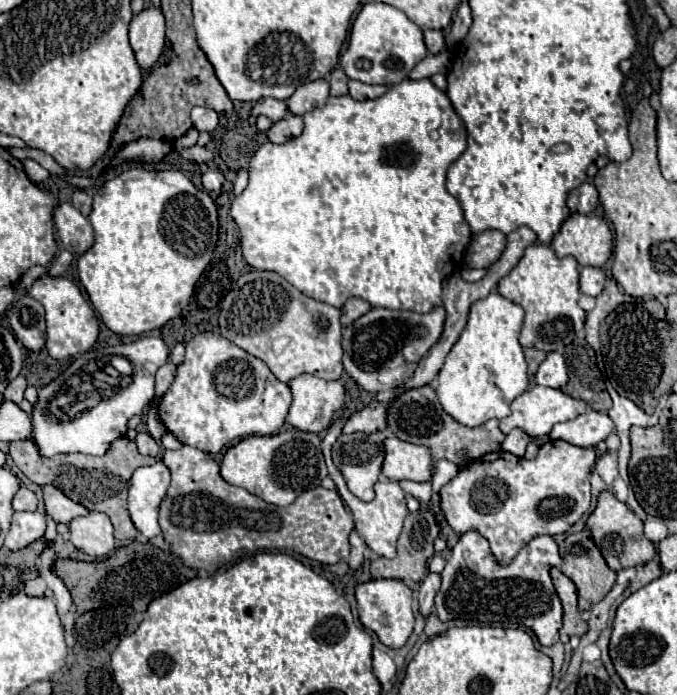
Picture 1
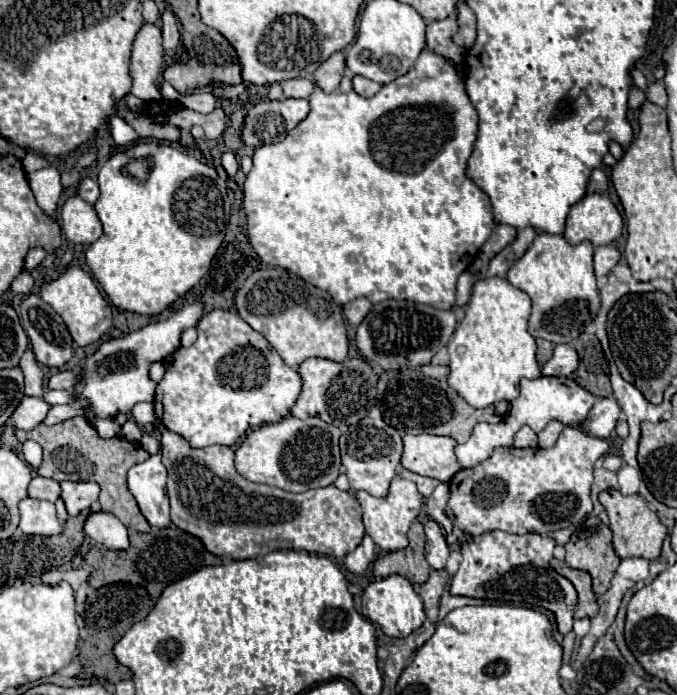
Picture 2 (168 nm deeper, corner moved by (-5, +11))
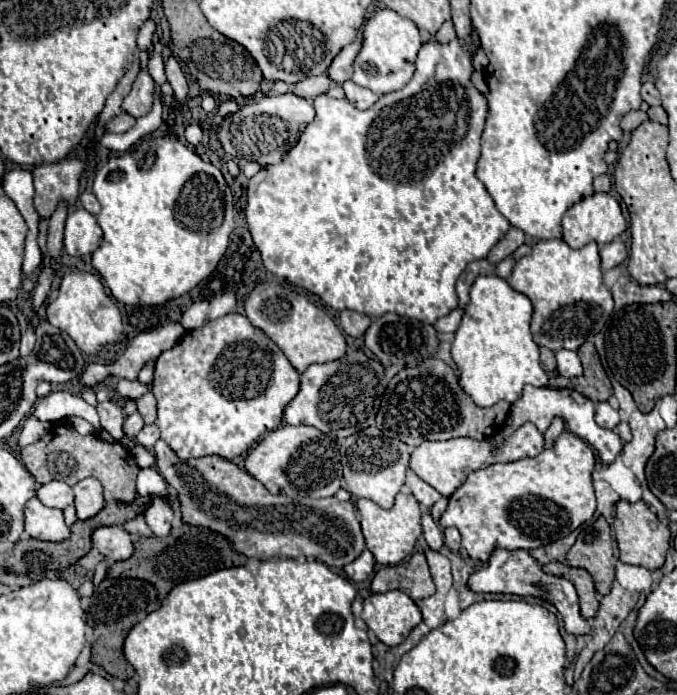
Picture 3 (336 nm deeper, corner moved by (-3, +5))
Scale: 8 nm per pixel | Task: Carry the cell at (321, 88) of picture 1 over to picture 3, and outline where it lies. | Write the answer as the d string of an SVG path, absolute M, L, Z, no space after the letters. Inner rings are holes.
M352 42L352 44L344 46L344 48L338 52L338 56L332 60L330 68L326 70L326 74L328 74L328 78L330 78L332 82L342 84L342 82L346 82L346 80L352 78L352 62L354 62L358 50L360 50L360 44L358 44L358 42Z

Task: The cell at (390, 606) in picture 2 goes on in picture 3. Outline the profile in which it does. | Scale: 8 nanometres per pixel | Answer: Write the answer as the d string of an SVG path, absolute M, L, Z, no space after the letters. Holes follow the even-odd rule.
M402 590L372 594L364 600L360 618L386 646L398 646L422 622L422 612Z

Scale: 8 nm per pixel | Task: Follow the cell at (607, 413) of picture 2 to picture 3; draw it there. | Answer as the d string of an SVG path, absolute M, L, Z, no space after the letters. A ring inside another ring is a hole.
M600 402L596 406L596 422L598 426L602 428L616 428L618 422L620 422L620 416L618 416L618 410L614 410L608 402Z

